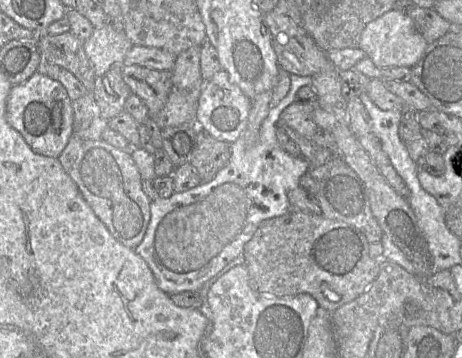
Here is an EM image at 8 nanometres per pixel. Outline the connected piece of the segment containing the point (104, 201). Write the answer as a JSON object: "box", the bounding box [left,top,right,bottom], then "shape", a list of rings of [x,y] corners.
{"box":[58,135,152,249],"shape":[[[73,135],[58,160],[110,234],[124,246],[135,249],[147,231],[152,201],[143,191],[143,179],[130,150],[121,150],[104,140]]]}

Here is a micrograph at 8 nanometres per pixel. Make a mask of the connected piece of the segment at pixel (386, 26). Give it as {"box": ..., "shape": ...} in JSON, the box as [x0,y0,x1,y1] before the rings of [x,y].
{"box":[359,9,428,69],"shape":[[[393,9],[366,25],[361,35],[359,48],[379,69],[412,68],[420,60],[427,45],[428,43],[417,31],[413,20],[403,12]]]}

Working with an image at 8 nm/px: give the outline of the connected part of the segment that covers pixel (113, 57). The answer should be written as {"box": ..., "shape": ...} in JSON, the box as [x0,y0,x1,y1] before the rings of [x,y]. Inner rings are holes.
{"box":[84,25,133,76],"shape":[[[111,25],[94,29],[92,35],[84,41],[85,53],[93,64],[96,76],[105,74],[113,64],[122,65],[127,52],[133,46],[133,43],[127,38],[124,31],[117,31]]]}

